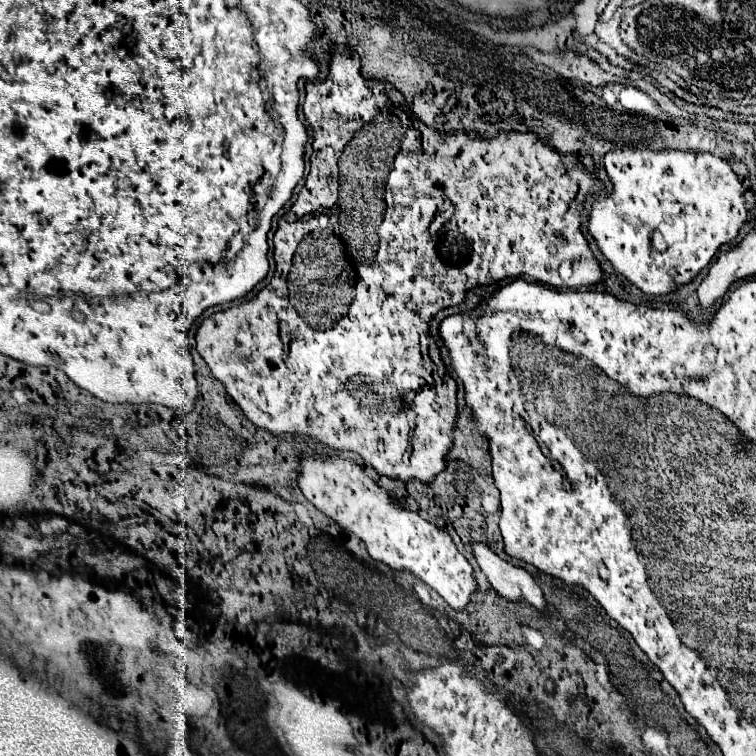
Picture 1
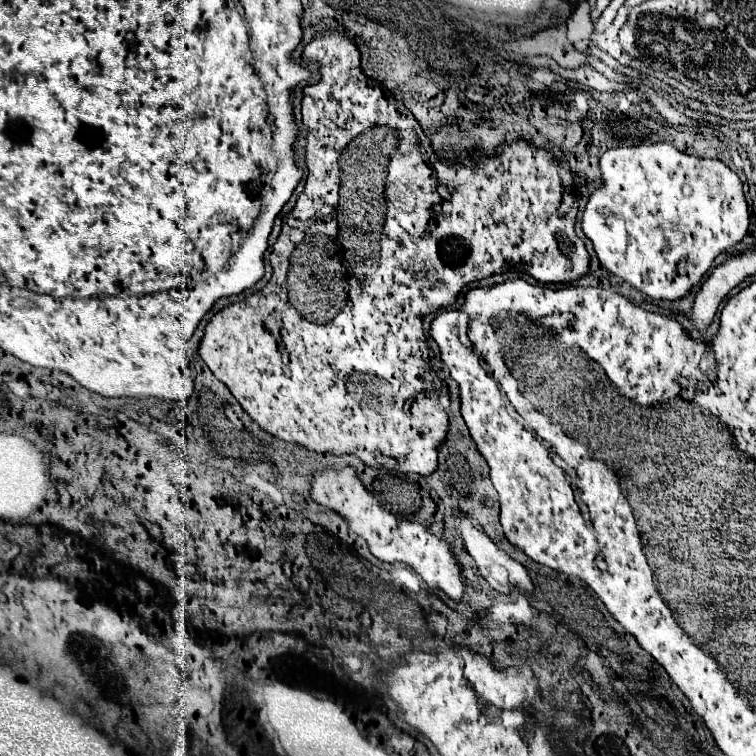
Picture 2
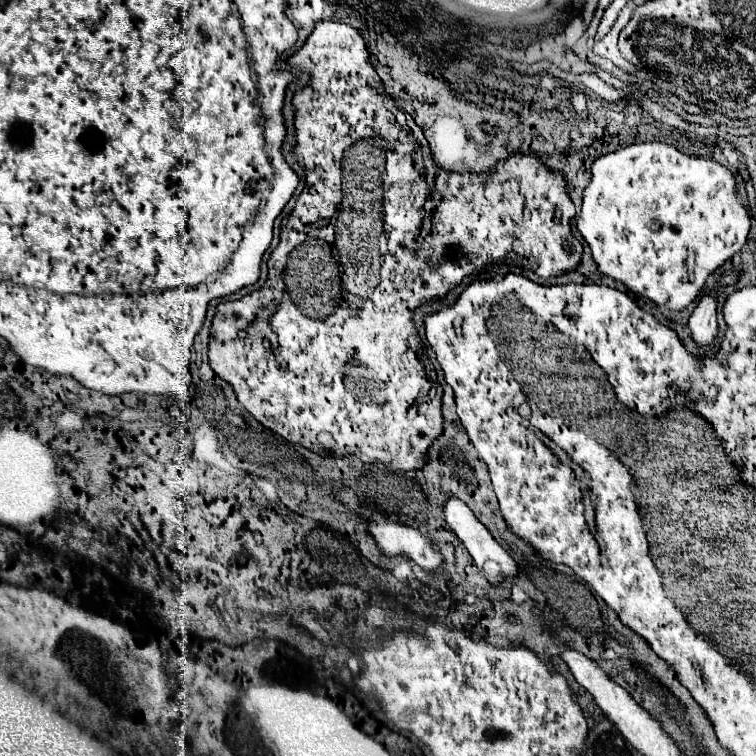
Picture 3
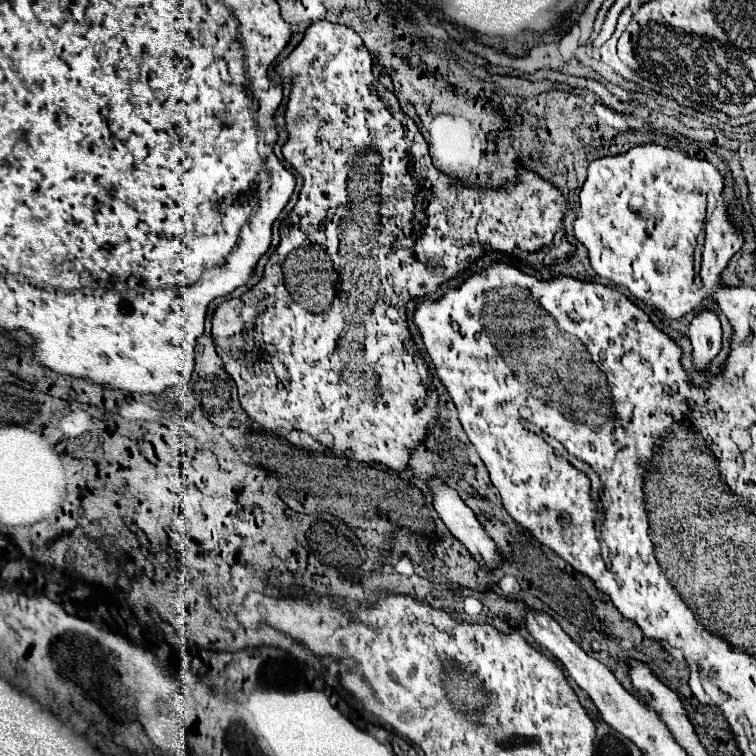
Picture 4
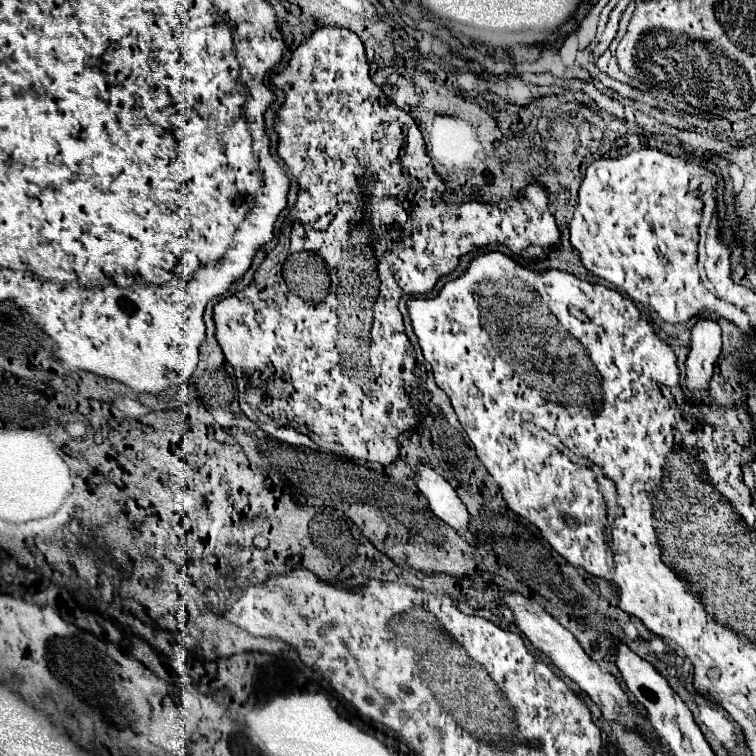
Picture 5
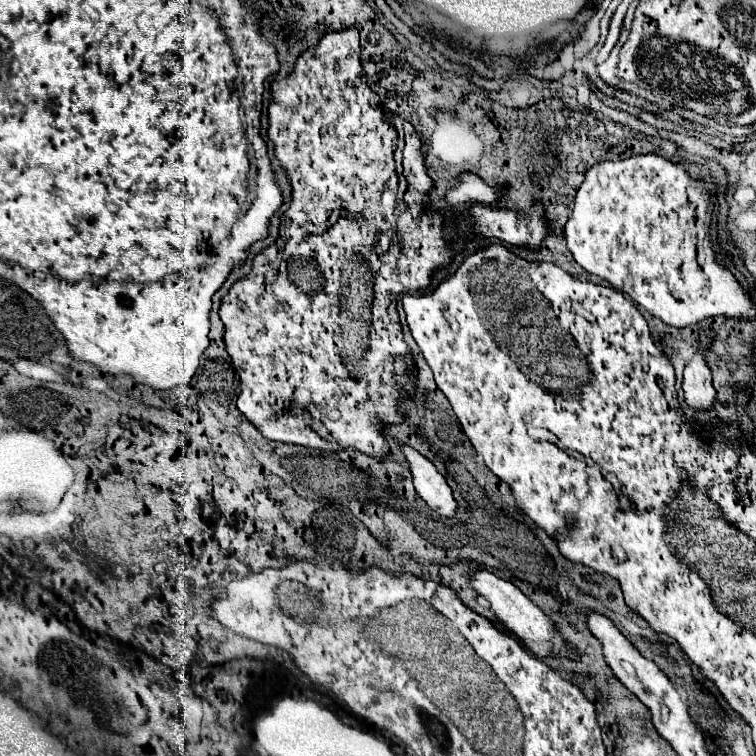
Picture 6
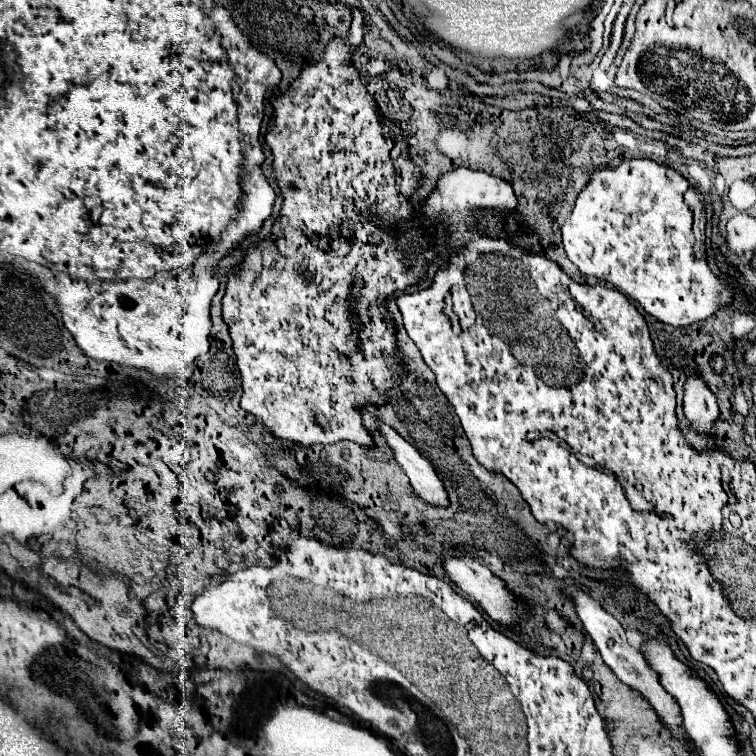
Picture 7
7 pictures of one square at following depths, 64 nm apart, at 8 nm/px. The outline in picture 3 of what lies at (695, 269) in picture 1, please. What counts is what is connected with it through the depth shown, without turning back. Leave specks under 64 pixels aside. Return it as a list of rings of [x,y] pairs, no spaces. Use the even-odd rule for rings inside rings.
[[[646,142],[608,152],[592,164],[592,182],[584,190],[582,214],[576,224],[602,274],[622,282],[638,296],[682,310],[696,300],[706,278],[746,244],[750,216],[736,198],[736,180],[726,166],[710,158],[686,156],[670,144]],[[688,252],[694,252],[692,272],[686,268]]]

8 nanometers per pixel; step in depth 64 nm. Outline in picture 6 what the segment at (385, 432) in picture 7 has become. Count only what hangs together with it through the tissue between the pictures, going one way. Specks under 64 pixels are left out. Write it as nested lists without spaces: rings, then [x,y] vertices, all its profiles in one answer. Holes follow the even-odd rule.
[[[404,446],[402,452],[404,452],[410,472],[414,476],[414,488],[416,488],[418,496],[440,516],[454,518],[458,504],[456,504],[452,490],[446,484],[444,476],[434,468],[434,464],[428,458],[424,458],[414,448]]]

